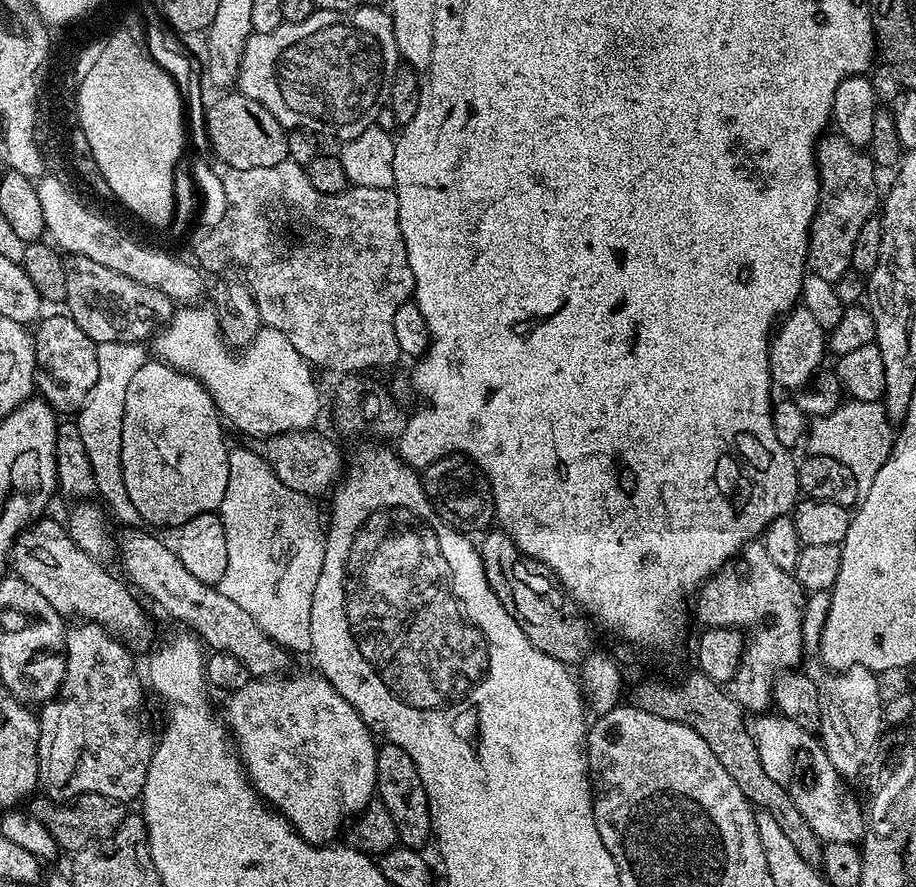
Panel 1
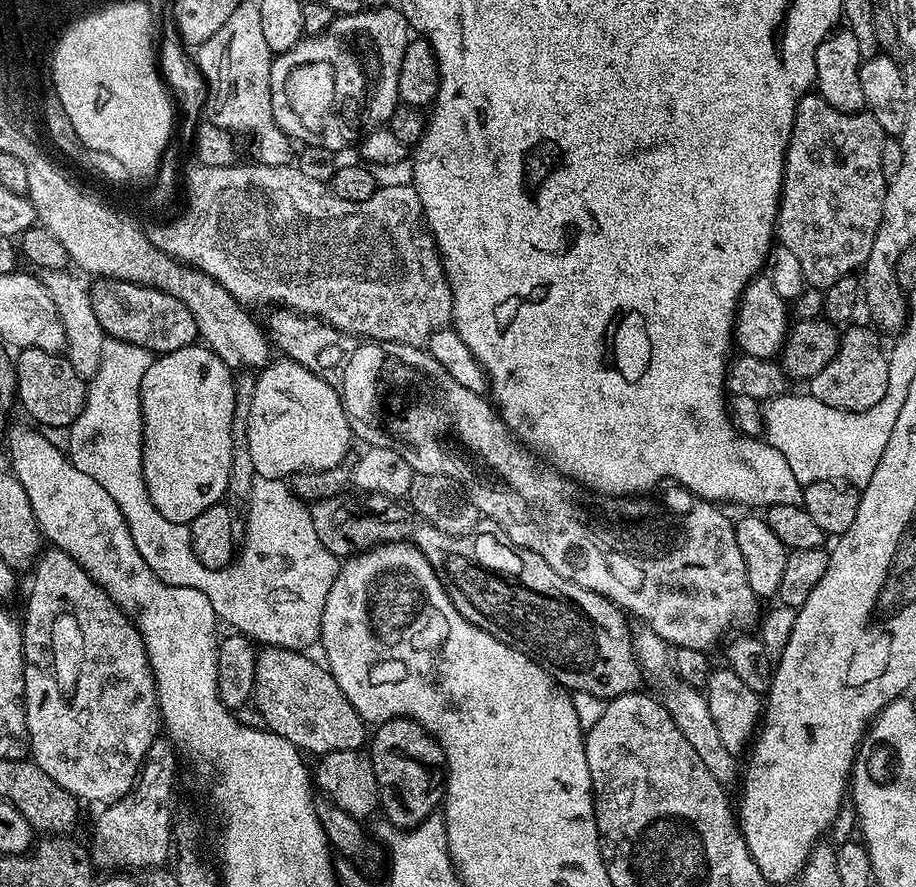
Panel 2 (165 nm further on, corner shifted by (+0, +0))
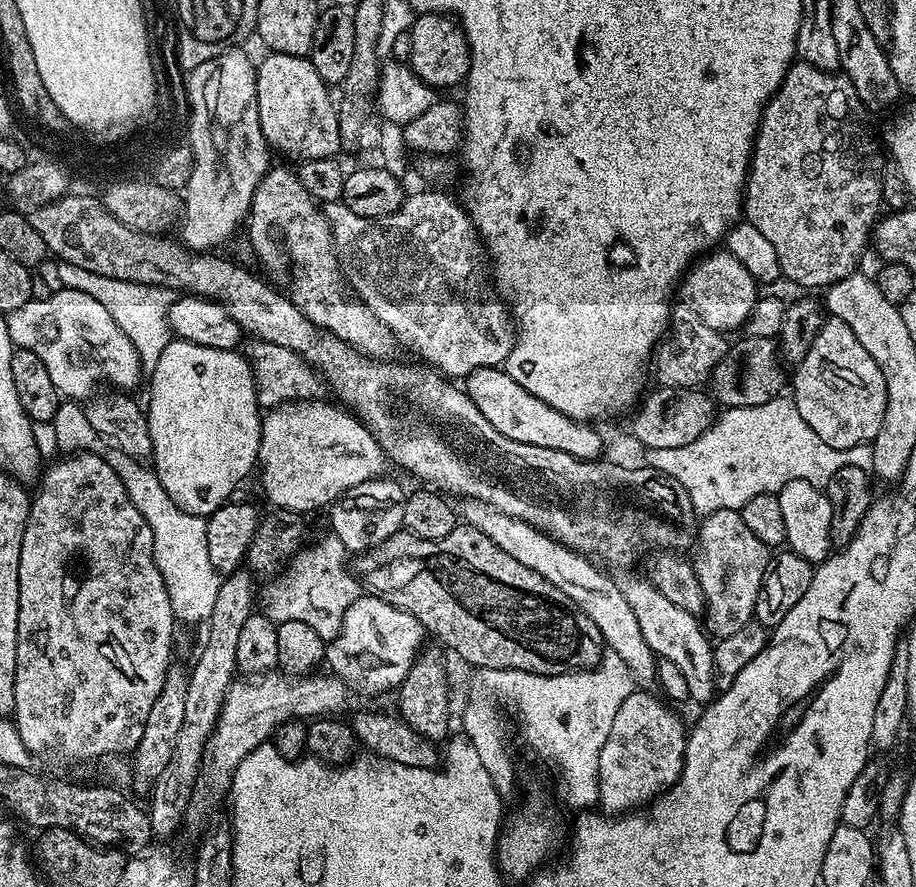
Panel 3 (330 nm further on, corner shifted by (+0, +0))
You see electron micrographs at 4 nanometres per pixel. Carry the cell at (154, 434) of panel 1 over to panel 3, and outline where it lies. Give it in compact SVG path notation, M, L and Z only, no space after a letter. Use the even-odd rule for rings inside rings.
M173 338L168 341L166 350L162 350L162 358L158 358L158 366L154 366L154 370L150 374L149 380L152 381L148 384L148 404L146 403L148 429L150 430L150 442L152 443L150 464L156 473L158 482L162 482L162 490L166 490L166 494L170 494L170 498L174 498L174 502L179 508L195 516L207 518L212 513L217 512L223 504L229 503L233 499L232 491L251 472L253 475L254 469L257 467L260 459L260 422L262 419L262 409L258 402L252 366L248 362L247 355L240 353L239 356L238 353L239 351L236 350L231 352L214 350L210 346L198 346L194 342L186 342L179 338Z

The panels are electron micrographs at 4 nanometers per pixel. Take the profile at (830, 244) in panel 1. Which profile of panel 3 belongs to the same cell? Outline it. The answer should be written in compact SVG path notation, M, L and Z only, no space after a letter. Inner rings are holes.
M803 62L793 63L791 70L786 74L782 86L768 99L768 105L764 107L764 113L760 119L760 125L756 131L756 141L752 147L752 163L748 165L748 178L744 185L743 215L747 223L752 224L770 241L774 250L778 253L778 262L783 279L792 284L804 288L800 290L812 290L808 288L820 288L826 290L834 282L846 278L851 272L861 267L860 259L864 251L869 251L870 241L874 236L874 229L878 223L878 217L882 212L882 182L884 176L885 153L882 151L881 141L872 133L872 124L868 121L869 109L858 98L858 90L850 82L850 78L840 72L827 72L818 70L818 66L810 66Z

